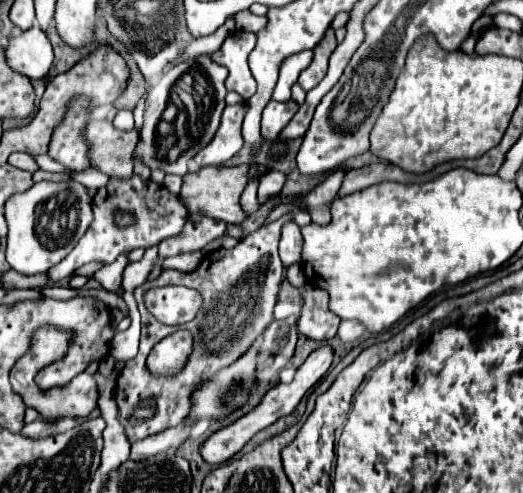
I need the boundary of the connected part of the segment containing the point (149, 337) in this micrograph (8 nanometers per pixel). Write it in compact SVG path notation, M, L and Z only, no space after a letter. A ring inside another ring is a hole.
M283 214L279 220L267 226L261 226L257 232L245 236L241 244L235 246L233 250L221 248L217 252L207 254L203 262L199 264L199 268L193 272L161 270L161 274L149 282L151 286L153 284L155 286L183 284L201 294L203 298L201 310L197 312L195 320L187 324L181 324L181 326L161 324L143 306L143 292L147 290L145 284L133 290L137 308L141 312L141 344L139 344L139 354L125 362L125 368L121 370L117 378L117 386L115 386L115 400L119 404L119 420L131 442L137 442L145 436L151 436L151 434L157 434L171 426L181 424L187 418L187 412L191 412L191 392L195 392L195 388L199 388L203 380L209 380L209 376L215 376L215 372L233 364L243 352L247 352L247 348L251 348L251 344L259 338L259 334L273 322L273 308L277 302L281 274L283 274L283 264L277 254L277 244L281 236L281 226L289 218L293 216ZM233 290L253 290L253 304L245 302ZM177 330L191 332L195 340L195 348L191 356L187 358L187 368L183 368L179 376L173 376L173 380L163 380L161 376L153 376L147 370L145 360L157 342L161 342L165 336Z

